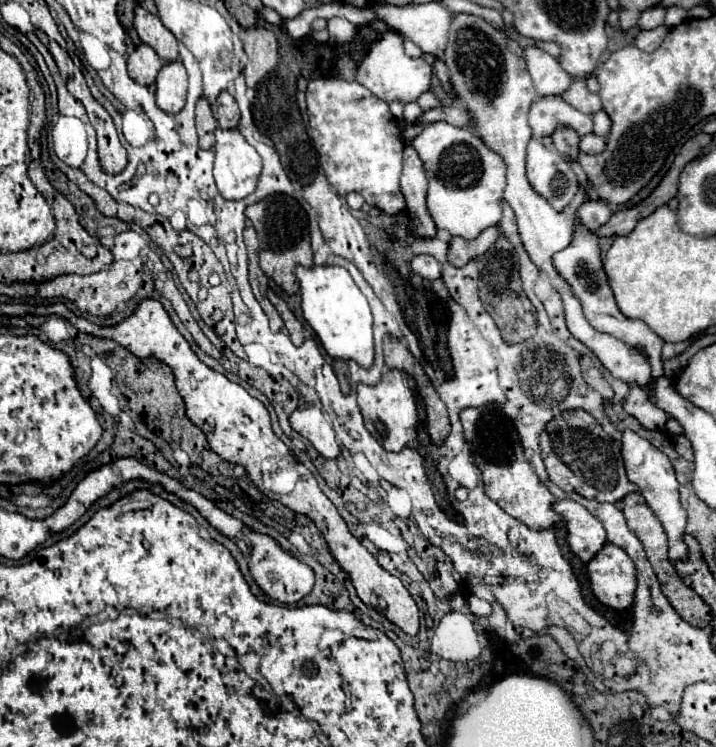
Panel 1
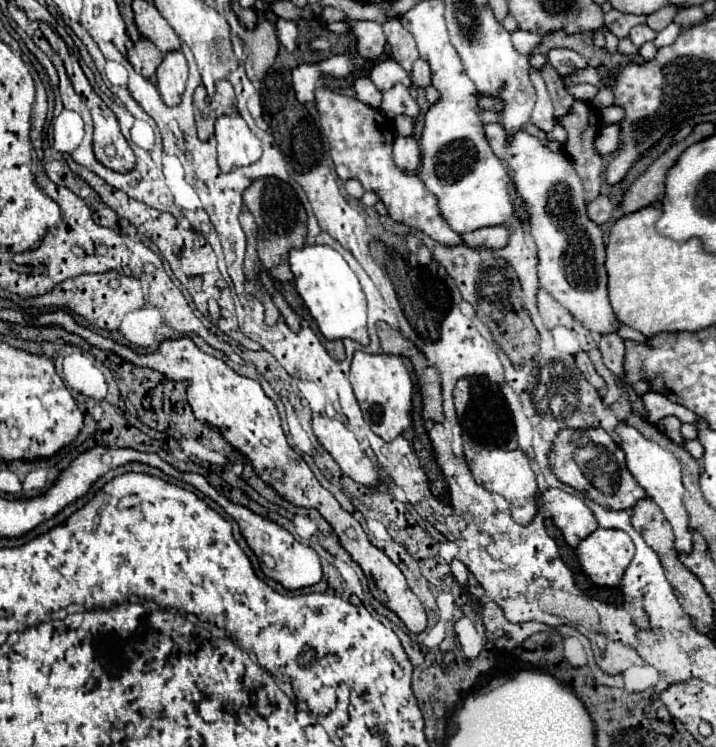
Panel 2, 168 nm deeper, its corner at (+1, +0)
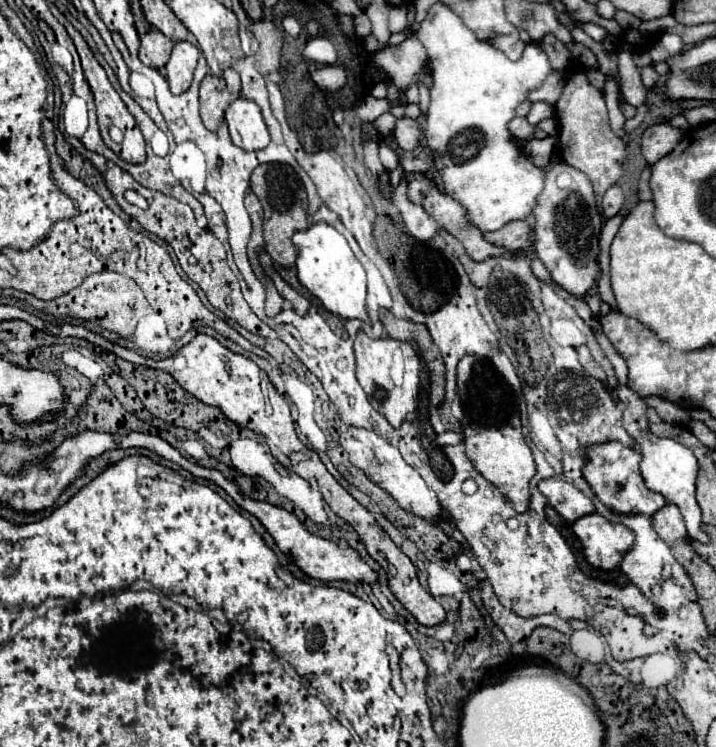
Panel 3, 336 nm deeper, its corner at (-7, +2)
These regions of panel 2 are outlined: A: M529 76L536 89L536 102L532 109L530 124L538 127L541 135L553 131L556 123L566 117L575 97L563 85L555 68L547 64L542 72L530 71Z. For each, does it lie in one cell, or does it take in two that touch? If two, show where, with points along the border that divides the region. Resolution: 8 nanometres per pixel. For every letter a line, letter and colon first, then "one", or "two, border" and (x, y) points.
A: two, border (541, 73), (553, 107), (553, 117), (556, 122)

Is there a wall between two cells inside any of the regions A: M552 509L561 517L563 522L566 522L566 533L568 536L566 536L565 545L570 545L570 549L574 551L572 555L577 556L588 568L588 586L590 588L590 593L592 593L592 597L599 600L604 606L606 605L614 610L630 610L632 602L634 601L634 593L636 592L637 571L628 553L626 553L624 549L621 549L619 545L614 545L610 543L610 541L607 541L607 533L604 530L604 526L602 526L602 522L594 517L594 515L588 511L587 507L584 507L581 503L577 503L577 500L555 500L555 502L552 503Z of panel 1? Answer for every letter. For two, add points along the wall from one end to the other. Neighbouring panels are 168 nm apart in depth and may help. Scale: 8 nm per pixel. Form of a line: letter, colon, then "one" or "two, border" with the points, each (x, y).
A: two, border (606, 539), (605, 543), (586, 565)

